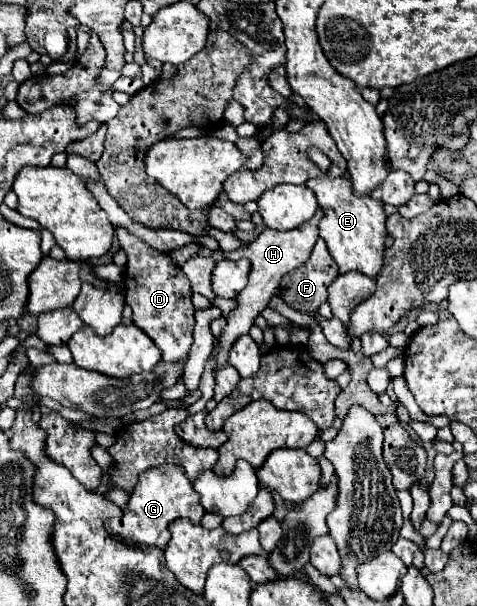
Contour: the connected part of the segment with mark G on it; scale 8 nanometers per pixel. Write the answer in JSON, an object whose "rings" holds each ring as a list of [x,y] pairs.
{"rings":[[[165,464],[161,468],[151,468],[141,476],[137,482],[137,488],[133,496],[129,498],[127,508],[123,510],[121,518],[113,518],[105,522],[105,528],[111,536],[131,544],[147,544],[165,550],[167,542],[171,538],[169,524],[175,518],[189,518],[193,524],[201,524],[201,518],[205,514],[205,508],[201,508],[201,502],[197,500],[197,492],[193,490],[191,480],[185,476],[185,470],[175,464]]]}

